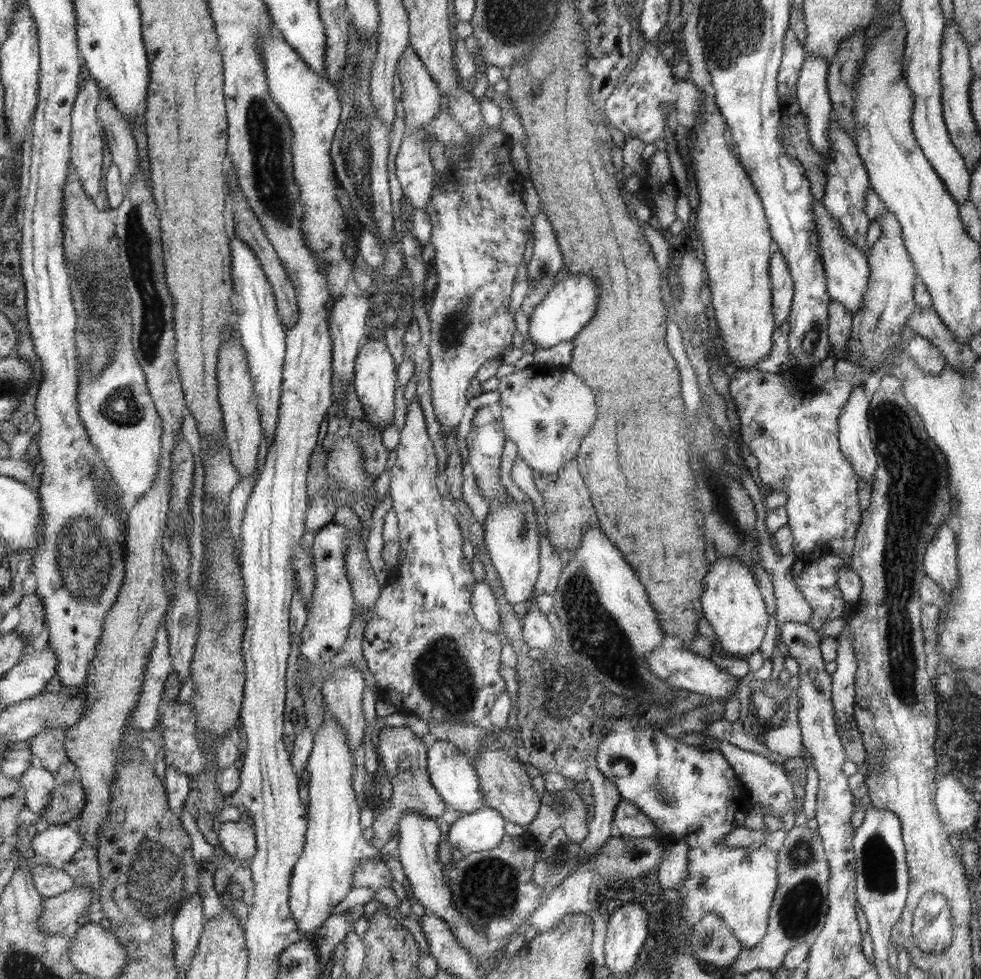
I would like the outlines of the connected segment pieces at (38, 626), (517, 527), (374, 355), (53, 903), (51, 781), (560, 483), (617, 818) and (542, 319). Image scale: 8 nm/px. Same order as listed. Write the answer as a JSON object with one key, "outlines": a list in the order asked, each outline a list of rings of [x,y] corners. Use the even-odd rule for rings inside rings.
{"outlines":[[[[34,592],[22,597],[17,604],[21,619],[14,628],[17,634],[25,638],[25,644],[32,644],[42,630],[44,630],[46,612],[40,597]]],[[[512,498],[508,506],[490,510],[483,524],[487,553],[501,579],[506,598],[512,605],[534,598],[540,570],[540,535],[534,510],[529,498],[524,504],[518,504]]],[[[372,335],[361,348],[357,358],[356,375],[352,380],[355,391],[365,407],[365,416],[382,431],[394,420],[394,388],[396,388],[396,364],[388,352],[382,335]]],[[[74,886],[70,890],[59,894],[58,896],[44,900],[44,914],[42,914],[41,928],[49,934],[62,933],[76,927],[76,920],[81,916],[84,910],[97,901],[97,892],[93,892],[89,886]]],[[[41,765],[39,768],[30,766],[19,779],[20,785],[26,793],[24,804],[35,814],[44,812],[52,790],[57,787],[55,774]]],[[[573,458],[559,471],[556,480],[549,480],[534,471],[534,480],[538,492],[543,496],[544,510],[546,511],[547,538],[562,550],[574,550],[580,544],[582,533],[586,525],[598,525],[598,517],[590,496],[590,491],[585,485],[580,474],[578,463]]],[[[621,798],[615,805],[612,826],[616,833],[634,838],[656,836],[665,839],[661,830],[635,804]]],[[[568,276],[548,292],[548,296],[534,307],[529,316],[529,340],[536,346],[550,348],[571,341],[584,329],[598,307],[598,285],[588,276]]]]}

